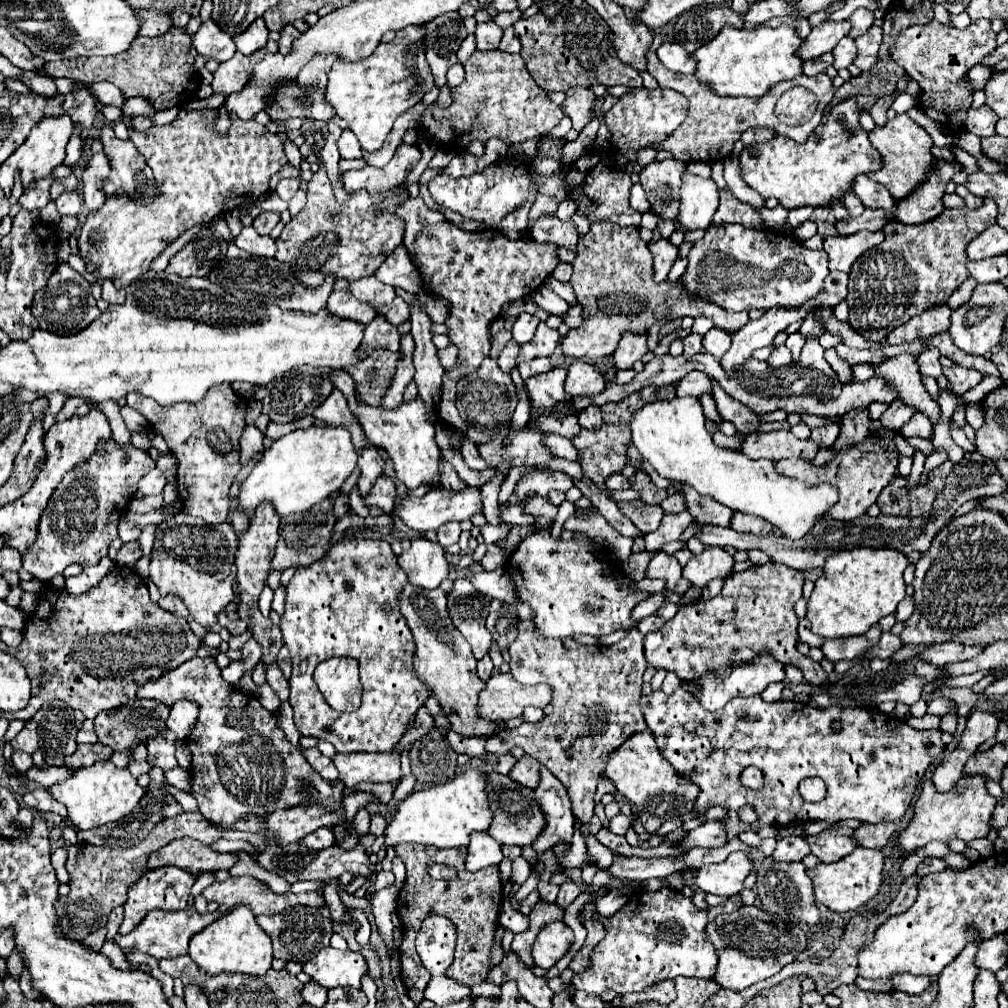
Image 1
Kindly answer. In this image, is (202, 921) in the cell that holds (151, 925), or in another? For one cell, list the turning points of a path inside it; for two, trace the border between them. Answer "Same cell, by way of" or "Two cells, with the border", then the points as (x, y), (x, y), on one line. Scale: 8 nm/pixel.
Same cell, by way of (170, 929)

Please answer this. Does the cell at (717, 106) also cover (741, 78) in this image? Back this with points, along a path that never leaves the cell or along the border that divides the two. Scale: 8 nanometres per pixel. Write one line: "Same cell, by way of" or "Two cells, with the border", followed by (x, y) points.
Two cells, with the border (694, 74), (694, 78), (697, 78), (697, 81), (701, 82), (704, 86), (709, 87), (714, 94), (751, 98), (762, 97), (771, 87), (802, 74)

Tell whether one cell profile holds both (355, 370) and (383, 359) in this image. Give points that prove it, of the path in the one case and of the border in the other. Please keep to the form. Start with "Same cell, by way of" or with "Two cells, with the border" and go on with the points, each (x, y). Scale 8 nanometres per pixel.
Same cell, by way of (382, 371)

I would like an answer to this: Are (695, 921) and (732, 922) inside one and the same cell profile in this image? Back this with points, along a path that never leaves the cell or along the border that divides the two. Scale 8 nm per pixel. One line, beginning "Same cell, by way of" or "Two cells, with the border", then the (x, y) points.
Two cells, with the border (712, 980), (718, 963), (718, 955), (715, 946), (704, 940), (705, 927), (710, 922), (719, 919), (722, 914), (732, 913), (742, 905)

